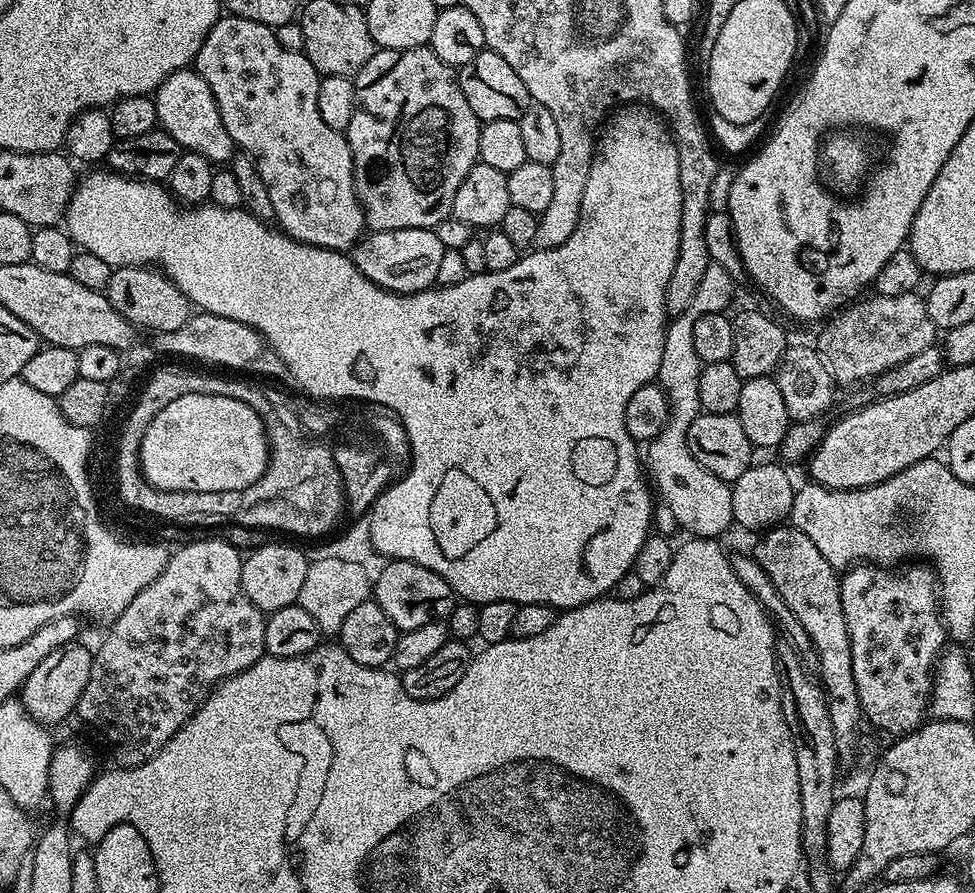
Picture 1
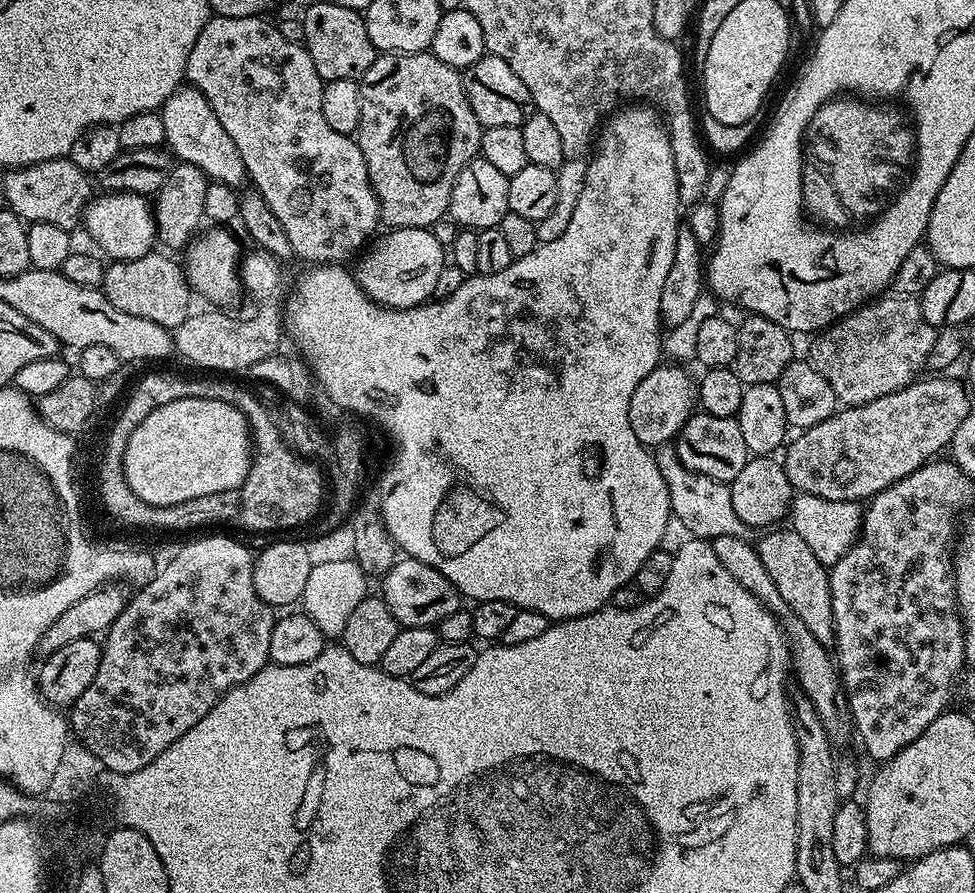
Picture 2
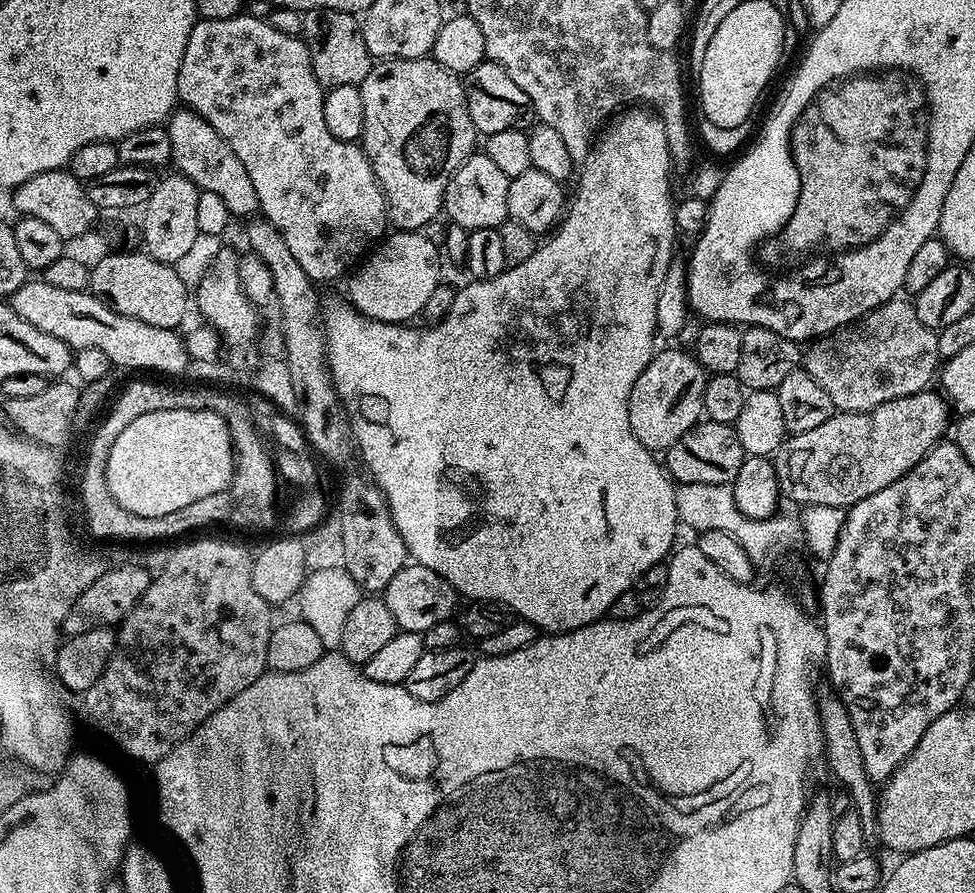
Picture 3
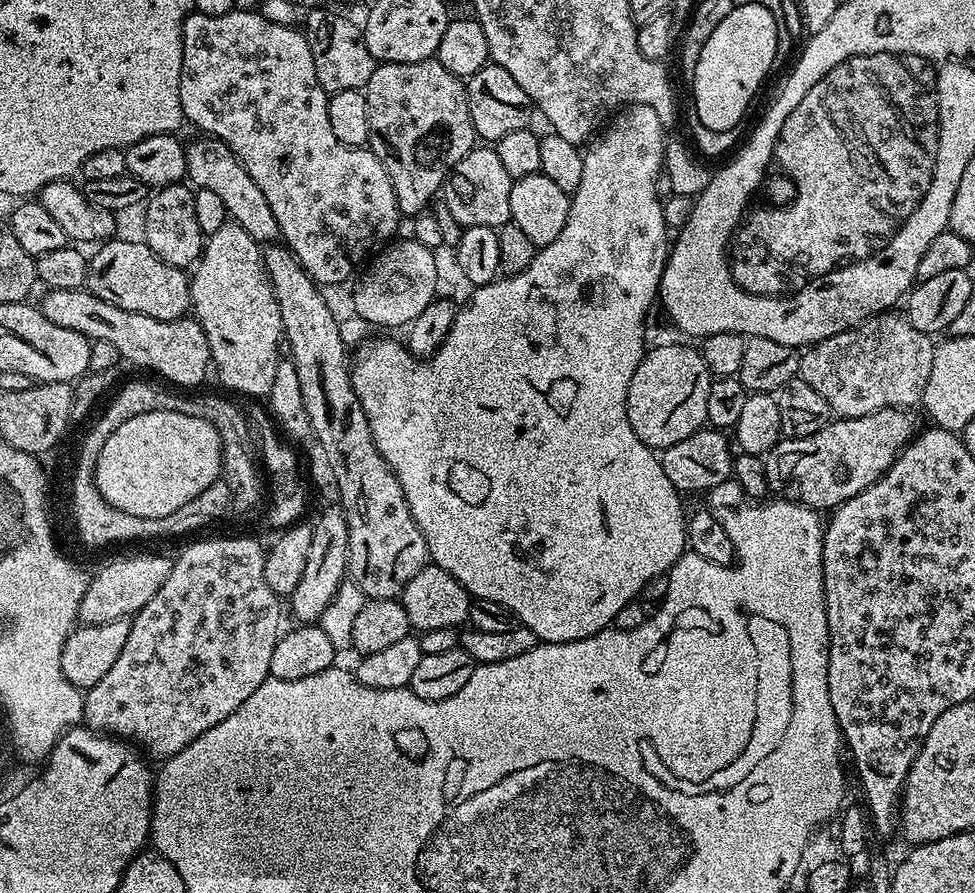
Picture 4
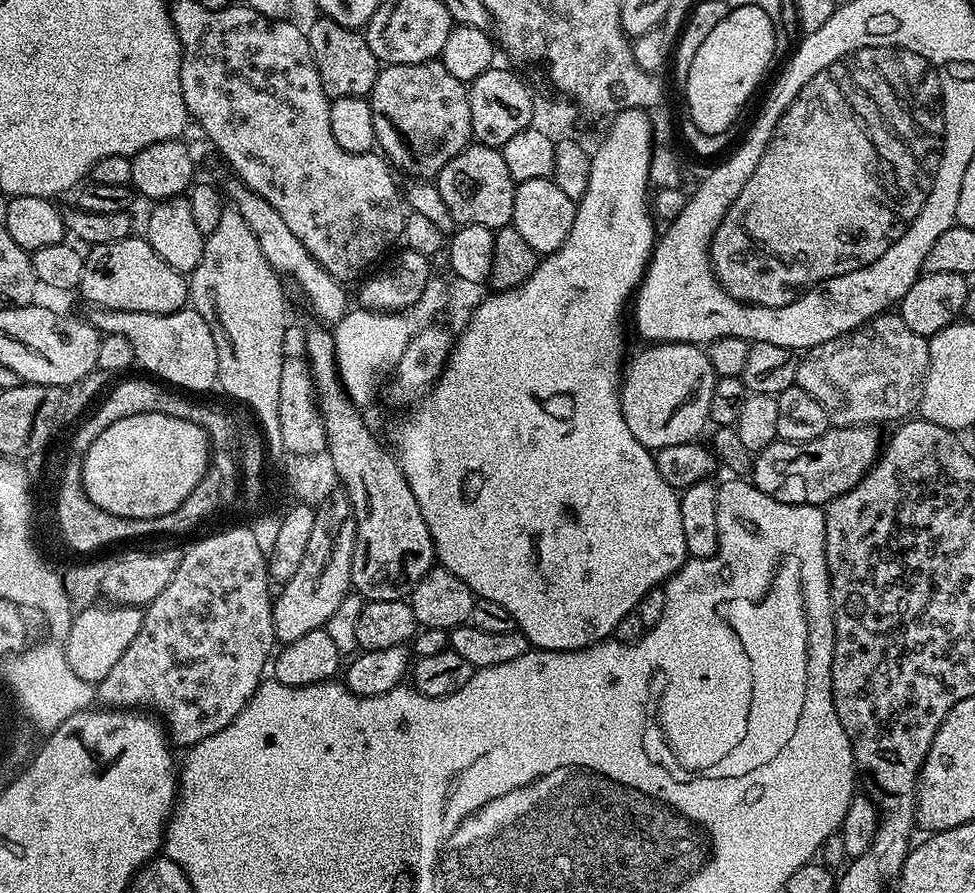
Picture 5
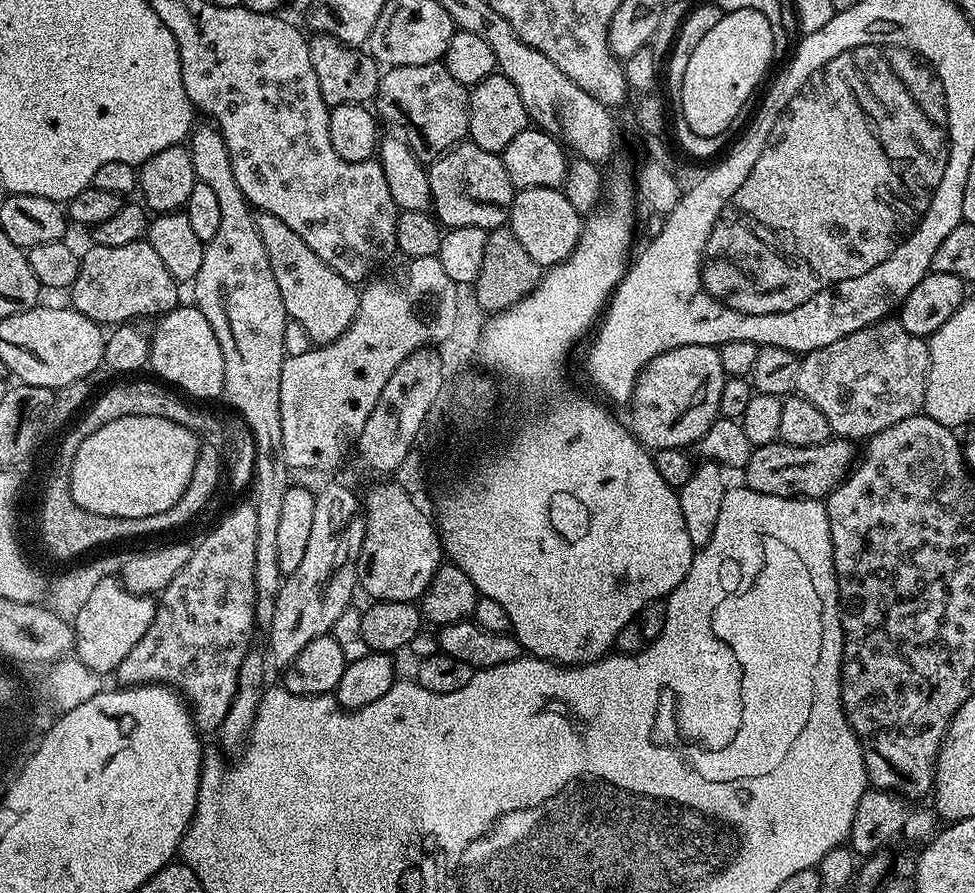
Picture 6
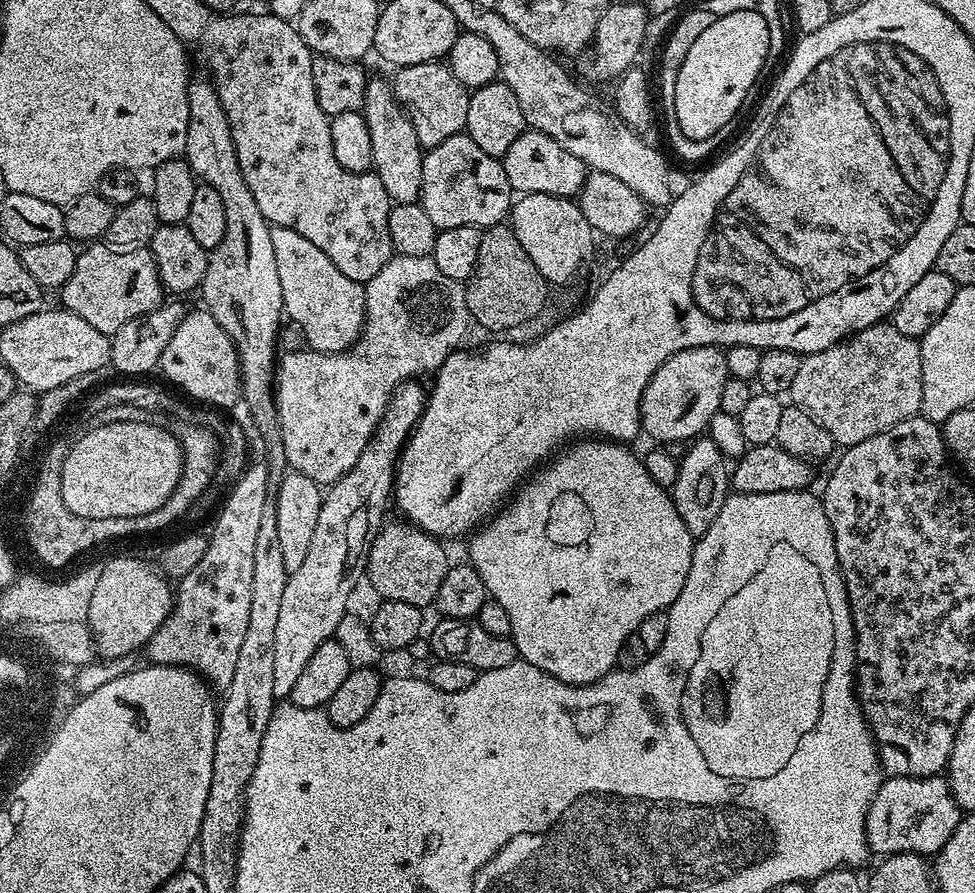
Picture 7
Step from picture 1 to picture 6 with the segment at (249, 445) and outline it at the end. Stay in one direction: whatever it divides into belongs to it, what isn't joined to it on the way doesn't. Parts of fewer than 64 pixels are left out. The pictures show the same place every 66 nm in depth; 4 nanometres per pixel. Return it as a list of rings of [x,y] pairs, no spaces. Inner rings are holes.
[[[123,416],[122,418],[114,418],[114,422],[106,422],[106,426],[94,430],[94,434],[87,436],[82,442],[82,446],[78,446],[78,450],[72,459],[72,464],[67,468],[70,494],[81,510],[90,514],[98,514],[99,516],[146,518],[154,514],[162,514],[166,510],[170,510],[170,506],[174,506],[178,502],[178,498],[182,498],[182,494],[194,474],[194,466],[197,460],[201,459],[201,456],[202,444],[196,433],[189,430],[186,426],[178,426],[178,422],[170,422],[166,418],[154,418],[153,416]]]

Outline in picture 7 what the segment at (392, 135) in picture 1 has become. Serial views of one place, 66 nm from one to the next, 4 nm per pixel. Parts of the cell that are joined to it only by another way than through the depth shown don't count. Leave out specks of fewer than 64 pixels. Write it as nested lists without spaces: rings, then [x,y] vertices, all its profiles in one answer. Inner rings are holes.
[[[431,60],[422,62],[414,66],[406,66],[395,73],[396,77],[391,77],[392,92],[396,95],[396,101],[403,108],[404,113],[410,118],[414,126],[414,134],[418,134],[418,142],[421,149],[427,150],[446,142],[446,138],[459,136],[466,129],[466,110],[468,109],[469,89],[464,87],[458,78],[448,68],[447,63]]]

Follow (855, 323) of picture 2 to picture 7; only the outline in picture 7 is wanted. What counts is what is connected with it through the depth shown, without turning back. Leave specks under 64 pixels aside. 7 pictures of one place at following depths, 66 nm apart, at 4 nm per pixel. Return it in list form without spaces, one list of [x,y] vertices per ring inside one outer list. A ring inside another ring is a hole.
[[[881,322],[847,340],[840,340],[826,350],[807,353],[798,366],[794,386],[787,395],[795,407],[806,410],[830,434],[833,445],[847,446],[866,442],[882,430],[890,430],[898,422],[917,415],[922,402],[922,354],[920,341],[915,336],[902,334],[891,322]]]

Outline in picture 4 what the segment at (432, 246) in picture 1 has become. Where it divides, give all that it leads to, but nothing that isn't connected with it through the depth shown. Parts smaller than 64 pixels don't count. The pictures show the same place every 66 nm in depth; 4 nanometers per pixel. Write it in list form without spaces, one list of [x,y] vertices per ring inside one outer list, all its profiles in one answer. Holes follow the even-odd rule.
[[[405,238],[405,240],[397,239],[395,242],[389,243],[387,246],[381,247],[367,261],[366,267],[359,273],[358,279],[355,281],[356,289],[352,292],[352,309],[351,311],[360,319],[366,321],[370,326],[376,324],[380,328],[400,328],[412,323],[414,318],[418,318],[418,314],[422,314],[422,310],[426,310],[426,306],[430,306],[430,302],[437,299],[436,292],[436,256],[437,253],[433,249],[422,246],[422,242]]]

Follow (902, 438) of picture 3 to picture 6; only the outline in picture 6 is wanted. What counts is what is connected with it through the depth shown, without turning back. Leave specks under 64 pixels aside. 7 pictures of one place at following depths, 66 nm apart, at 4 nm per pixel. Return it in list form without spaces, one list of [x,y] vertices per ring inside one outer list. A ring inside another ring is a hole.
[[[833,438],[818,446],[794,446],[783,442],[761,444],[752,448],[749,462],[742,469],[743,483],[758,494],[798,496],[810,500],[827,497],[854,467],[853,441]]]

